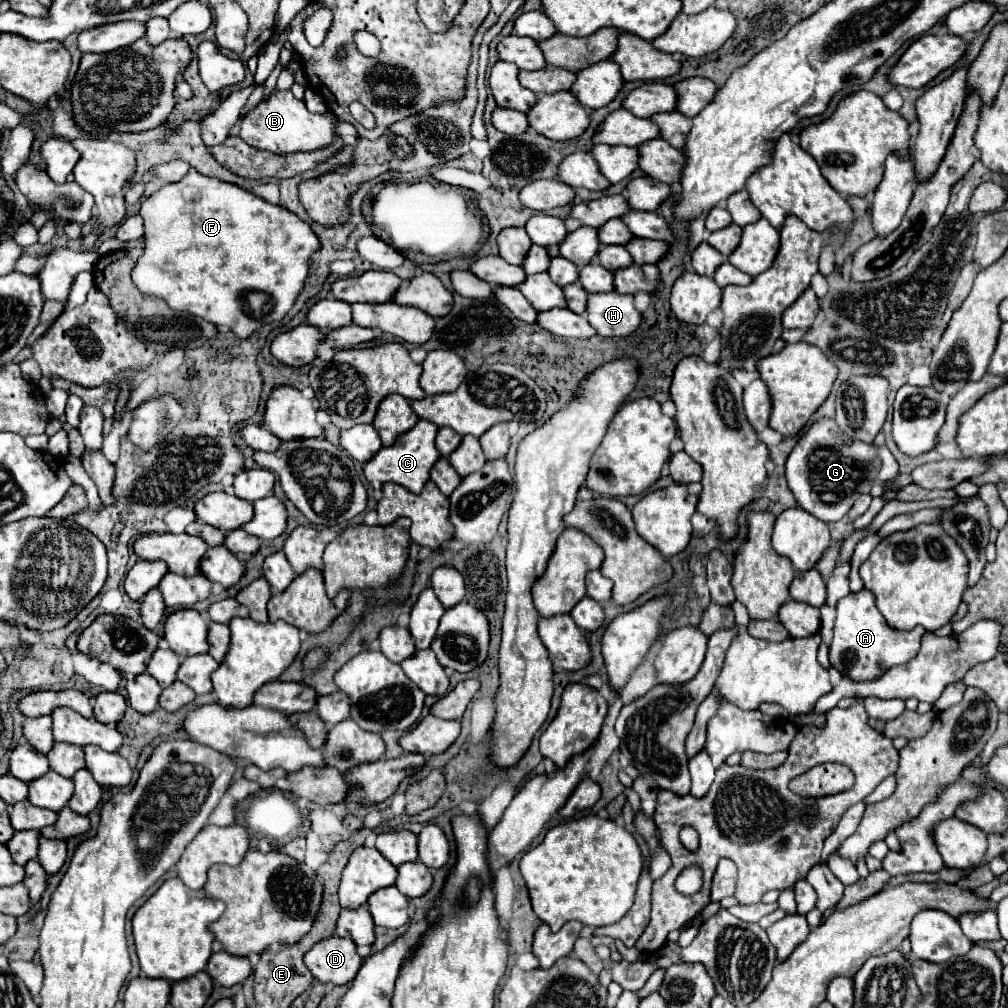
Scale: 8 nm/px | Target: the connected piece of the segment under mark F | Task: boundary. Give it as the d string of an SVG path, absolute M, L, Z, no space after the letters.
M194 168L178 182L166 184L140 206L144 218L144 254L132 270L132 282L142 294L162 298L174 310L190 312L216 326L236 326L236 336L246 338L264 324L282 320L294 304L308 274L308 258L320 248L312 228L294 212L270 204L252 192L202 176Z

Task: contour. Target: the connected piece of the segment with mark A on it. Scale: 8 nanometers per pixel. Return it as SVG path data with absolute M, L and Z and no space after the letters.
M870 590L850 592L838 602L838 616L834 624L834 638L830 644L830 664L840 674L854 682L868 682L880 678L886 670L898 664L910 662L920 650L920 638L926 630L916 626L910 632L894 630L882 618L874 604L874 594Z

